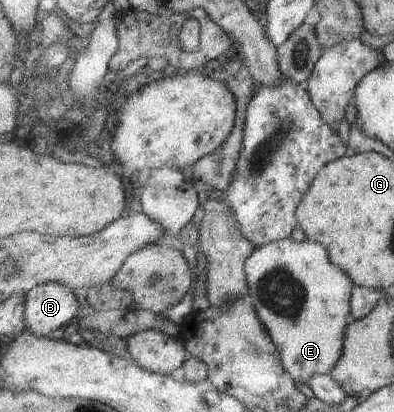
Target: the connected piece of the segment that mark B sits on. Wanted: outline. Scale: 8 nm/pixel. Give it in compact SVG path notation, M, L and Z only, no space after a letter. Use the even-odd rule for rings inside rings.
M58 282L42 284L29 292L29 331L37 336L58 336L81 311L81 299L74 292Z

